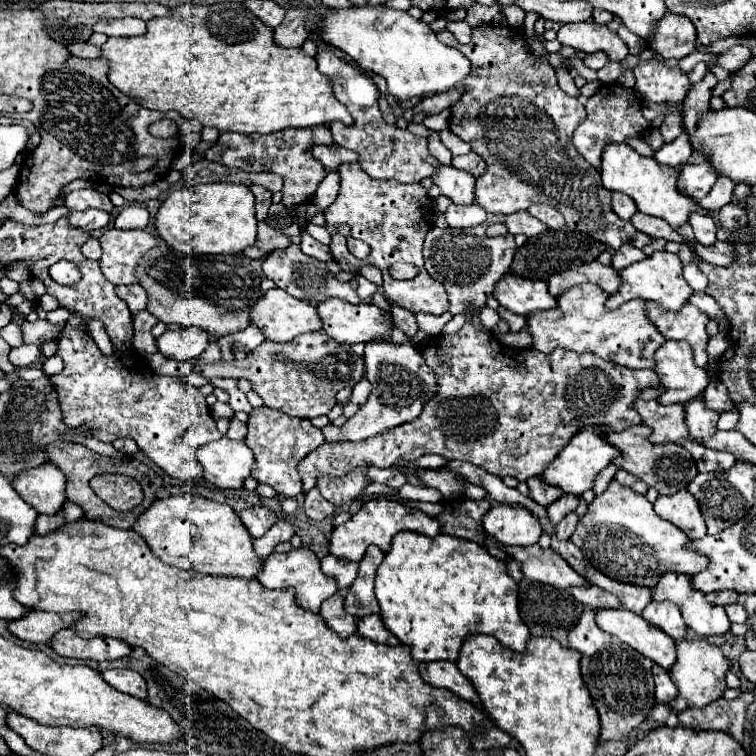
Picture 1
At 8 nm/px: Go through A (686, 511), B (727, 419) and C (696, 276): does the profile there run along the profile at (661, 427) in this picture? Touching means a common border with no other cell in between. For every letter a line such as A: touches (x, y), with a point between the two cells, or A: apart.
A: apart
B: apart
C: apart

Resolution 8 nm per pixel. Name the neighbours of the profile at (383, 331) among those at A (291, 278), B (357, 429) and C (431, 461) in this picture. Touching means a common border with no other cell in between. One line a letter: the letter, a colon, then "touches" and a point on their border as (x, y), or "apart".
A: touches (339, 297)
B: touches (377, 339)
C: apart

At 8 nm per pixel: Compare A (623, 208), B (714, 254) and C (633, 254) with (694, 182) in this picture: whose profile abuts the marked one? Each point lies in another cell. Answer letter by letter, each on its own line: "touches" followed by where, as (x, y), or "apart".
A: apart
B: apart
C: apart

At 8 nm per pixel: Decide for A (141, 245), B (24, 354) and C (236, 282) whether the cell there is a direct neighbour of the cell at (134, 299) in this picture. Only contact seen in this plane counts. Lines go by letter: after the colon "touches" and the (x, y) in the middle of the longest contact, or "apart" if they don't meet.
A: touches (127, 284)
B: apart
C: touches (147, 294)

